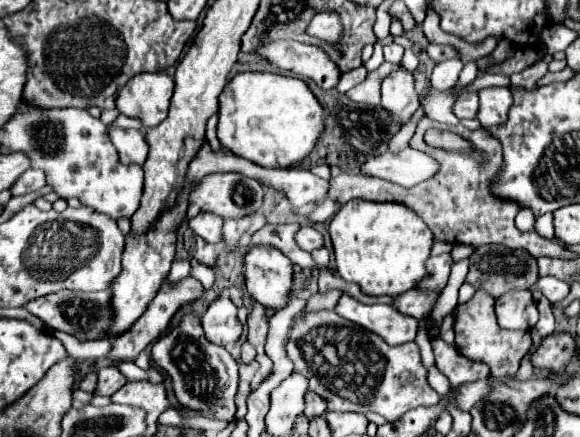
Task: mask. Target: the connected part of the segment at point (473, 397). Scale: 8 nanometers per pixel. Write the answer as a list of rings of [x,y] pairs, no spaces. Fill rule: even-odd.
[[[481,379],[481,381],[475,381],[475,383],[469,383],[469,385],[463,385],[457,395],[455,395],[455,401],[457,405],[463,409],[463,411],[469,411],[479,399],[483,399],[487,393],[491,391],[491,379]]]

